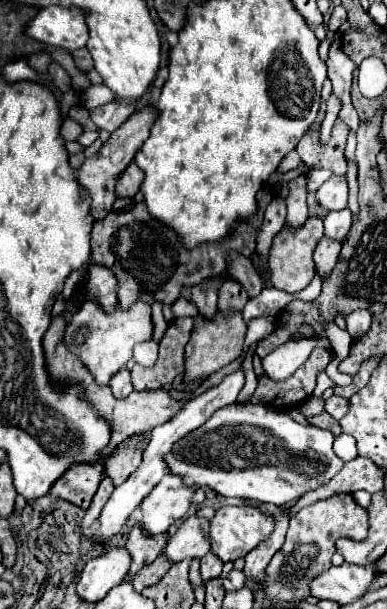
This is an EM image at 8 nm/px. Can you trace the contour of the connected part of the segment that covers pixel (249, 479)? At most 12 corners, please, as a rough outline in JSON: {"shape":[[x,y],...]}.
{"shape":[[234,403],[166,463],[224,497],[288,505],[344,467],[330,431]]}

